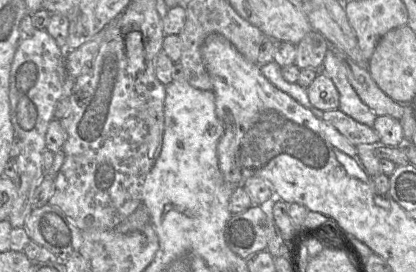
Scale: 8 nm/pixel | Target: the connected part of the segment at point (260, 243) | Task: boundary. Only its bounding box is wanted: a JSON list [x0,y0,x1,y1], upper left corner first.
[224,205,275,256]

